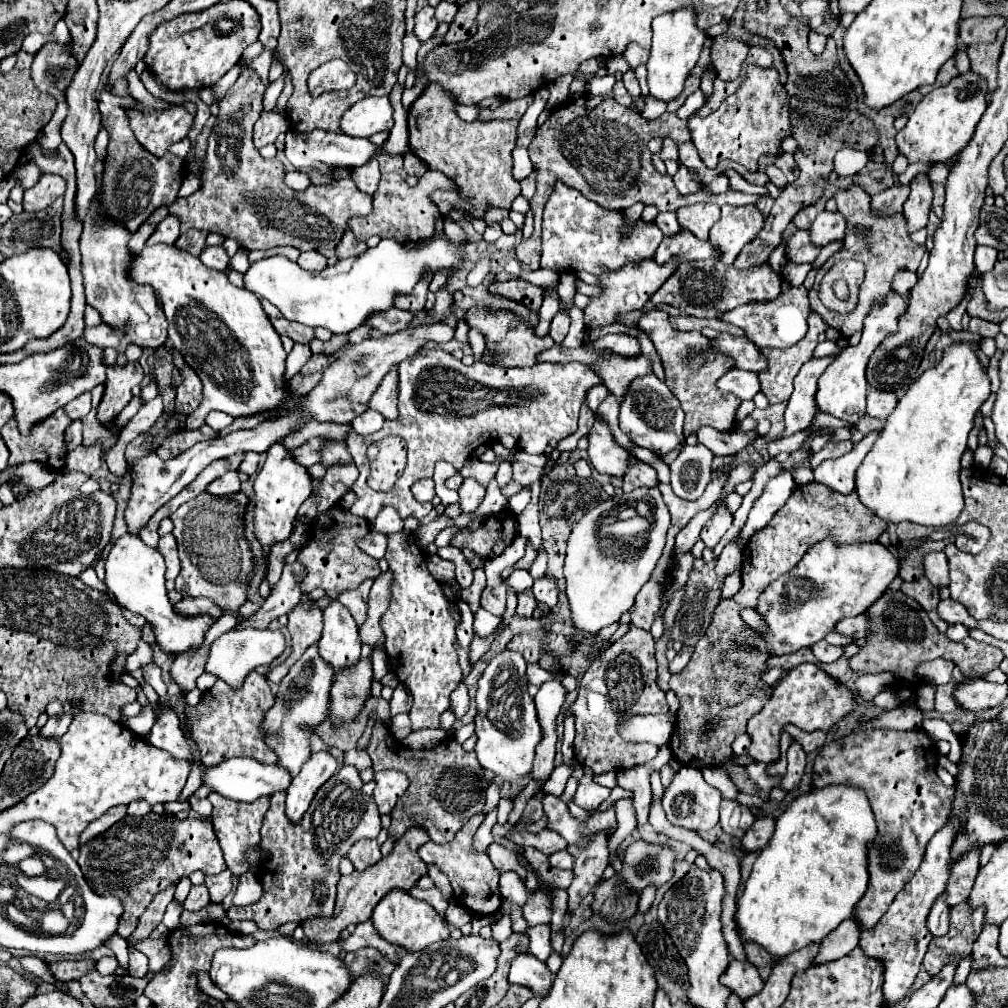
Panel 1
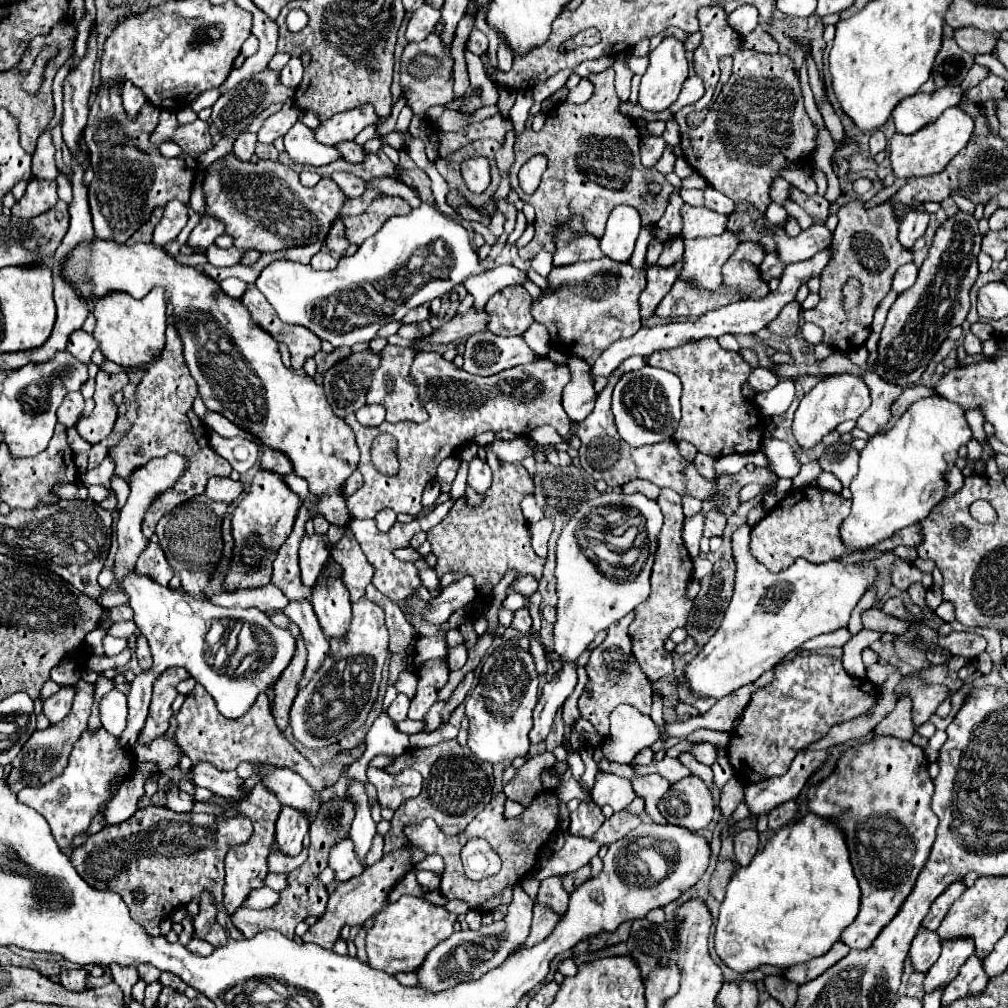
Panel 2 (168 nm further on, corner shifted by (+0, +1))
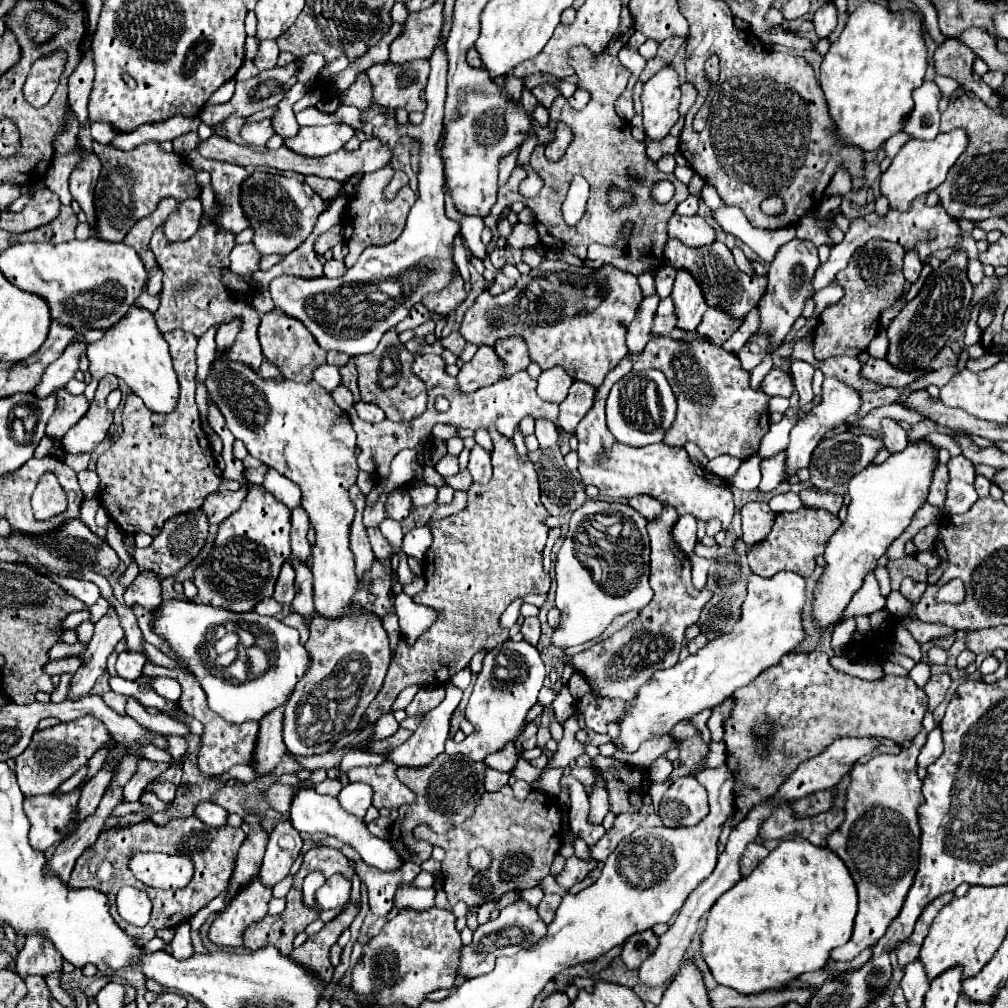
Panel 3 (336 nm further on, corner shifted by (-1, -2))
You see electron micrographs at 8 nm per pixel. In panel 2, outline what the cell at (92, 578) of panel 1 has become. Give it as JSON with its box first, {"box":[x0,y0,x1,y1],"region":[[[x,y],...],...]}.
{"box":[99,590,129,608],"region":[[[105,590],[105,594],[99,598],[99,604],[105,606],[105,608],[127,604],[127,602],[129,602],[129,596],[125,596],[125,594],[113,594],[111,590]]]}

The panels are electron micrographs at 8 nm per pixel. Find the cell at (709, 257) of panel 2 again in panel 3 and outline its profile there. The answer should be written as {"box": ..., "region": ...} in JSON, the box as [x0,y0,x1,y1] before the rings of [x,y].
{"box":[672,271,708,331],"region":[[[676,271],[672,299],[674,307],[678,309],[678,327],[694,331],[700,325],[704,311],[708,309],[708,303],[700,283],[694,279],[690,271]]]}

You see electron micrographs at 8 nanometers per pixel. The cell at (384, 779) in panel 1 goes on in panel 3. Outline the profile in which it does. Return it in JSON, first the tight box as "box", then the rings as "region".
{"box":[348,763,416,809],"region":[[[382,763],[378,767],[356,767],[348,773],[350,781],[364,781],[372,787],[372,805],[376,809],[398,809],[402,805],[416,803],[416,793],[410,791],[398,777],[392,763]]]}

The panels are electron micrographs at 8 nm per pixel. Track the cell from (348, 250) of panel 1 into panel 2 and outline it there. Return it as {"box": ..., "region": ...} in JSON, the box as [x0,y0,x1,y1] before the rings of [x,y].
{"box":[325,220,349,254],"region":[[[335,220],[333,222],[333,228],[329,230],[329,236],[325,238],[325,246],[337,254],[343,254],[345,248],[349,246],[349,242],[345,240],[345,232],[343,232],[343,222],[341,220]]]}

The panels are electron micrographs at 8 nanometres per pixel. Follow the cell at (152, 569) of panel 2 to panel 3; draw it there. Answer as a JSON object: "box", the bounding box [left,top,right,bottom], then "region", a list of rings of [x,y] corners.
{"box":[124,569,162,609],"region":[[[150,569],[140,571],[138,577],[134,579],[134,583],[126,589],[124,601],[128,603],[128,607],[132,607],[134,603],[140,603],[146,609],[158,607],[158,603],[162,603],[160,575],[154,573],[154,571],[150,571]]]}

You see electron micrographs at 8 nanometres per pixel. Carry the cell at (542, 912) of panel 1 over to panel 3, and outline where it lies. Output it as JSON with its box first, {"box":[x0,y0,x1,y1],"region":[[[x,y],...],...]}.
{"box":[556,855,596,891],"region":[[[572,855],[572,857],[566,861],[566,865],[564,865],[562,873],[560,873],[560,875],[556,875],[556,883],[558,883],[558,885],[562,885],[562,887],[568,891],[574,883],[582,881],[582,879],[588,875],[588,871],[590,871],[590,869],[594,869],[594,867],[596,867],[596,861],[586,863],[586,861],[580,861],[578,857],[574,857],[574,855]]]}

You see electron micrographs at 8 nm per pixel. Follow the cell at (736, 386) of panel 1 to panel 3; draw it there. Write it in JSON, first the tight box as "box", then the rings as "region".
{"box":[762,367,792,397],"region":[[[774,367],[762,381],[762,391],[766,395],[782,395],[782,397],[790,397],[792,395],[792,379],[788,373],[784,373],[782,369]]]}

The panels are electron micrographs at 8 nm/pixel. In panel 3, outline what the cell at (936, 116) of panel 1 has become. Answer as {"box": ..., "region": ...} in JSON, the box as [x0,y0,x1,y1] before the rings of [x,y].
{"box":[880,129,968,211],"region":[[[954,129],[948,133],[938,133],[938,137],[934,137],[932,141],[918,141],[918,139],[910,139],[900,151],[898,155],[892,159],[892,165],[888,167],[888,171],[882,175],[880,181],[880,189],[882,195],[888,197],[890,207],[906,211],[908,205],[920,197],[930,193],[932,189],[936,189],[948,175],[950,167],[956,163],[956,159],[966,151],[968,147],[968,135],[964,129]]]}

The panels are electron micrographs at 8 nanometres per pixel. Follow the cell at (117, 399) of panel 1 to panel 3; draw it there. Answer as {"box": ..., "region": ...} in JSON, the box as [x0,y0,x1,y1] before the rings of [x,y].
{"box":[62,375,118,453],"region":[[[106,375],[100,379],[88,413],[62,437],[62,447],[68,453],[90,453],[98,443],[104,441],[112,425],[112,413],[106,409],[106,397],[114,389],[118,389],[116,375]]]}

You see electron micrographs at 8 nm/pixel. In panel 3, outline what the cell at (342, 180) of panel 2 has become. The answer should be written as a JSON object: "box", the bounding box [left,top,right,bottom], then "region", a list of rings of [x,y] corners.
{"box":[304,175,342,201],"region":[[[310,175],[310,177],[306,177],[304,181],[306,181],[318,195],[322,195],[326,201],[336,199],[336,197],[340,195],[340,191],[342,191],[342,183],[336,181],[336,179],[322,179],[322,177]]]}

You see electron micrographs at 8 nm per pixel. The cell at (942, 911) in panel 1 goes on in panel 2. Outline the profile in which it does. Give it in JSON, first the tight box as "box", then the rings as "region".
{"box":[909,928,941,974],"region":[[[921,928],[909,950],[909,960],[913,964],[913,970],[927,974],[929,968],[937,962],[939,954],[941,954],[941,940],[937,932],[929,932]]]}

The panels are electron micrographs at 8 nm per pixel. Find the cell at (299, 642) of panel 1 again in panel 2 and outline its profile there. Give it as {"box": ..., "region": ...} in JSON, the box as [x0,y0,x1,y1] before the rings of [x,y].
{"box":[271,638,307,730],"region":[[[297,638],[297,652],[273,688],[275,698],[271,702],[271,712],[273,712],[273,718],[277,720],[277,728],[281,728],[281,730],[285,730],[289,726],[289,708],[293,704],[293,698],[297,696],[297,684],[301,682],[301,676],[305,670],[305,660],[307,660],[305,644],[301,638]]]}

